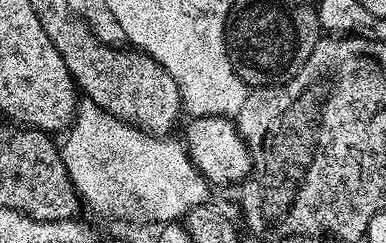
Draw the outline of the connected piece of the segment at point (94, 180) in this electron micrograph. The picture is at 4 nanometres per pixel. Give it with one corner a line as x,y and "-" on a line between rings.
81,96
77,100
75,120
64,137
64,143
62,139
60,147
60,160
66,165
66,173
83,206
87,210
89,207
96,215
105,215
108,219
175,222
187,216
191,208
205,206
211,200
212,185
193,164
181,140
178,142
172,140
172,137
156,136
144,128
127,123
104,110
88,96

